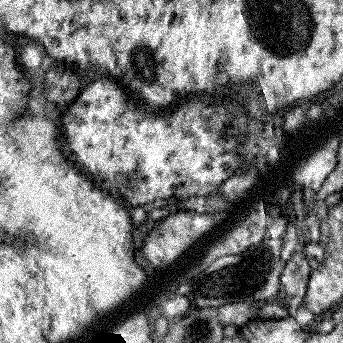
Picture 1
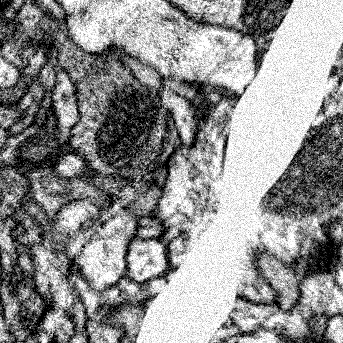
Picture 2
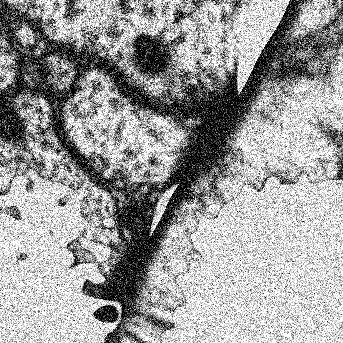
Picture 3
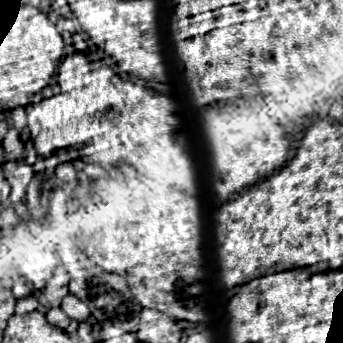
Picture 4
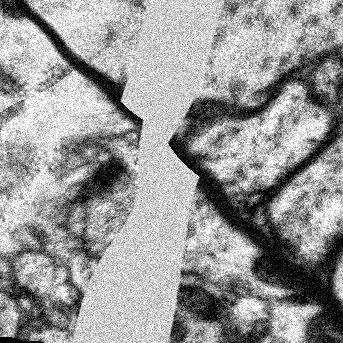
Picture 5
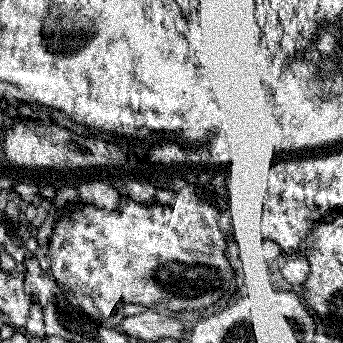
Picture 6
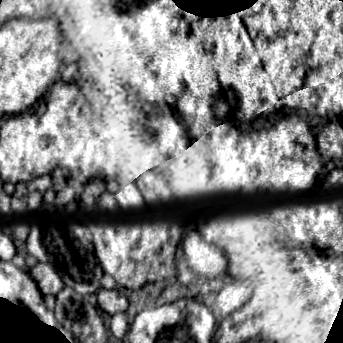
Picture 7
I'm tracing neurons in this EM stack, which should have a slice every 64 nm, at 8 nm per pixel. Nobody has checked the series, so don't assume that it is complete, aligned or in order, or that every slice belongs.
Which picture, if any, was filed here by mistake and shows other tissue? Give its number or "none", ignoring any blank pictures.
2

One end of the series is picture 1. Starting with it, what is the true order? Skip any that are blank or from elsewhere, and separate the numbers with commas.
1, 7, 3, 6, 4, 5

